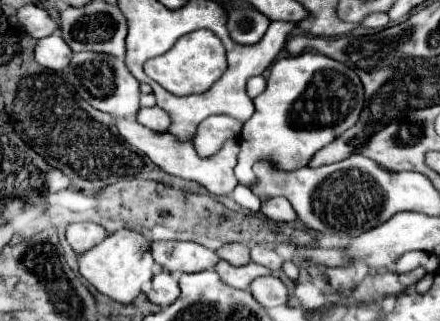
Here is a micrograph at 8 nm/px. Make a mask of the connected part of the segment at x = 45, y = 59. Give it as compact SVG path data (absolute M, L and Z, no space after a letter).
M59 34L37 40L37 64L49 70L55 70L55 72L65 70L71 62L71 56L73 56L73 50Z

